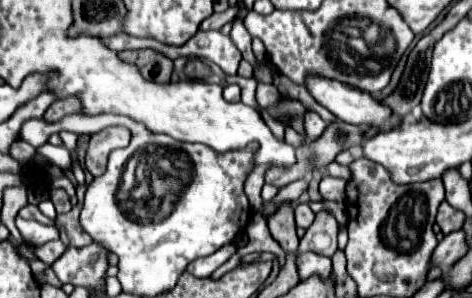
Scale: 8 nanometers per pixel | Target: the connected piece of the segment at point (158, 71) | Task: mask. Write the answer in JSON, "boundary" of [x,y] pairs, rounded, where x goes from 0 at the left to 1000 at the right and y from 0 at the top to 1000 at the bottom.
{"boundary":[[[322,161],[305,168],[263,168],[254,174],[258,201],[271,201],[288,215],[305,262],[331,268],[331,275],[360,275],[360,248],[369,228],[369,208],[352,195],[343,174],[331,174]]]}

